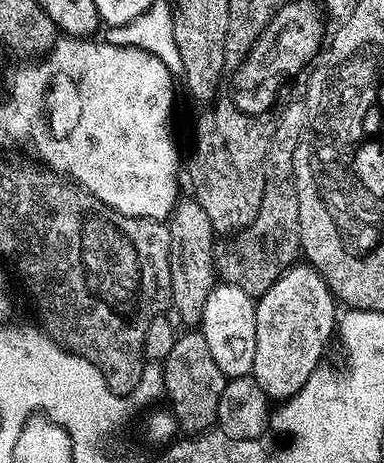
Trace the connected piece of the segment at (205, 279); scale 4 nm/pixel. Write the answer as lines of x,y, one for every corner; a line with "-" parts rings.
181,199
178,200
167,224
171,235
169,266
172,297
208,297
219,281
215,268
215,244
213,245
215,232
211,220
197,200

